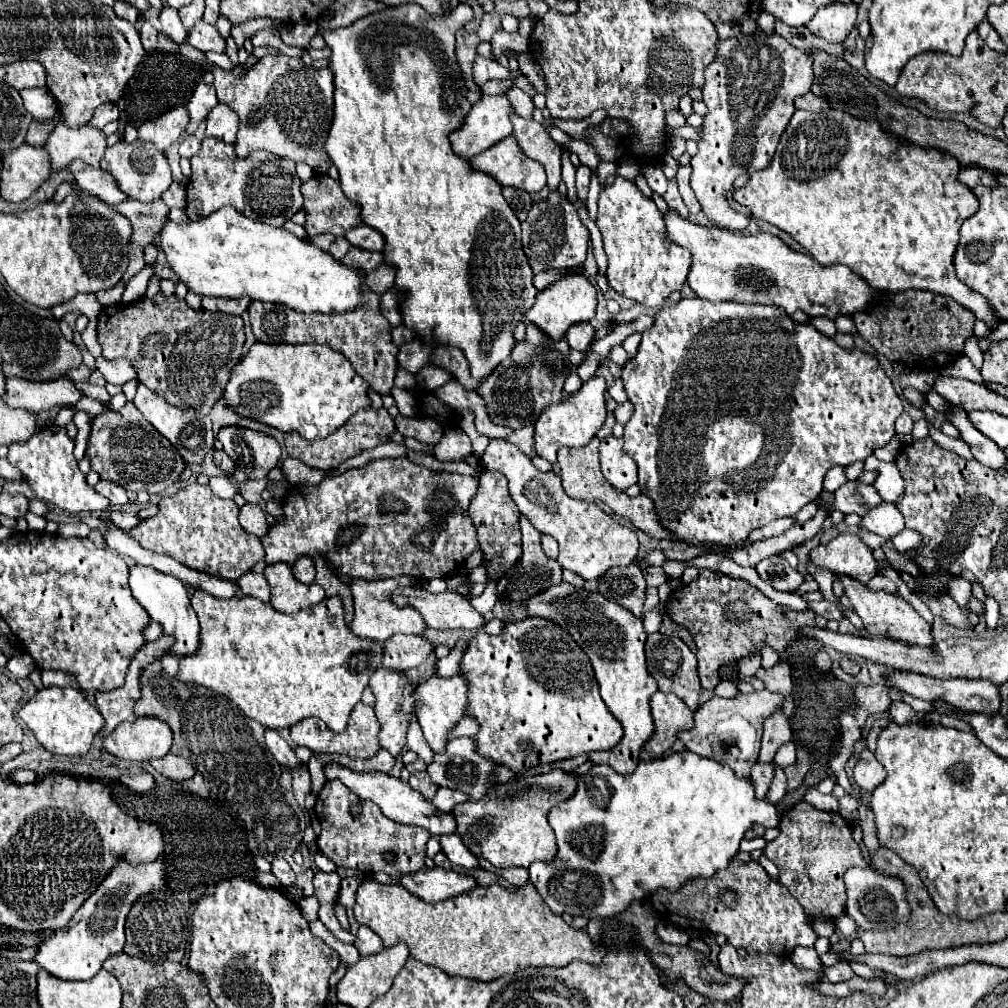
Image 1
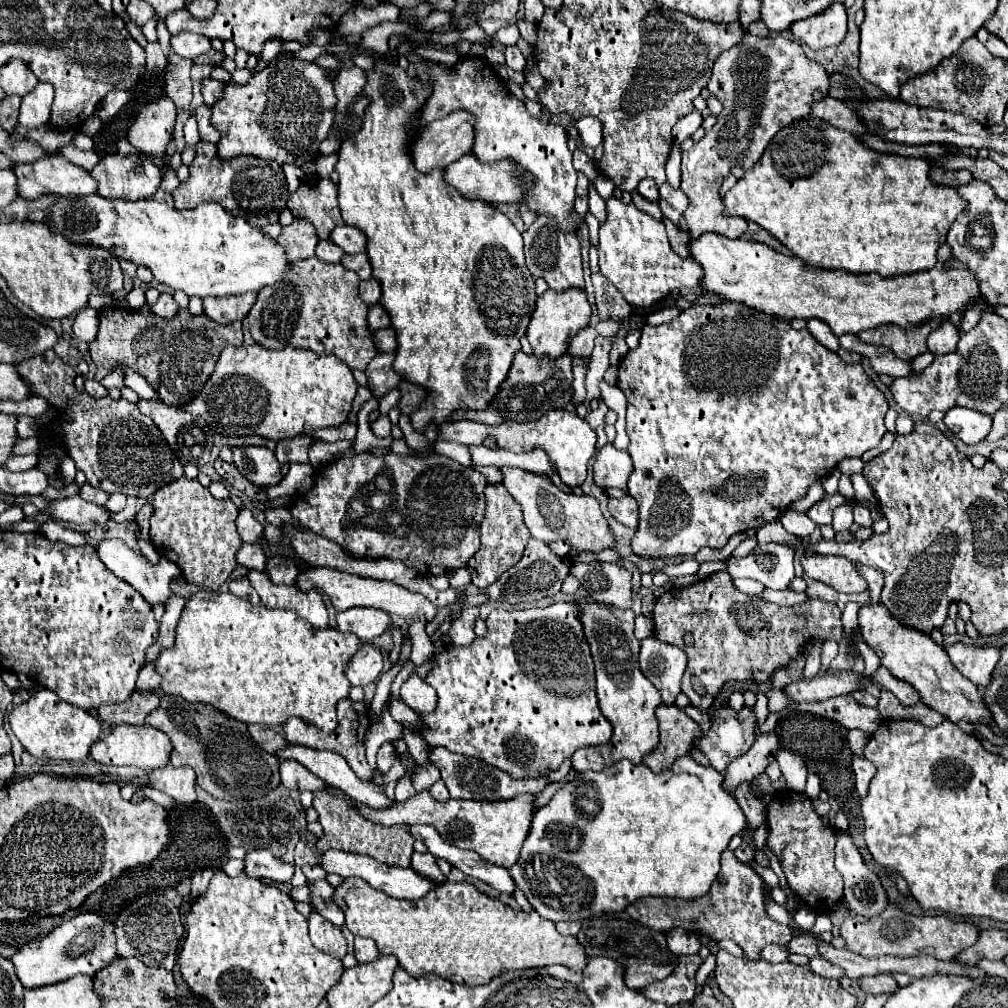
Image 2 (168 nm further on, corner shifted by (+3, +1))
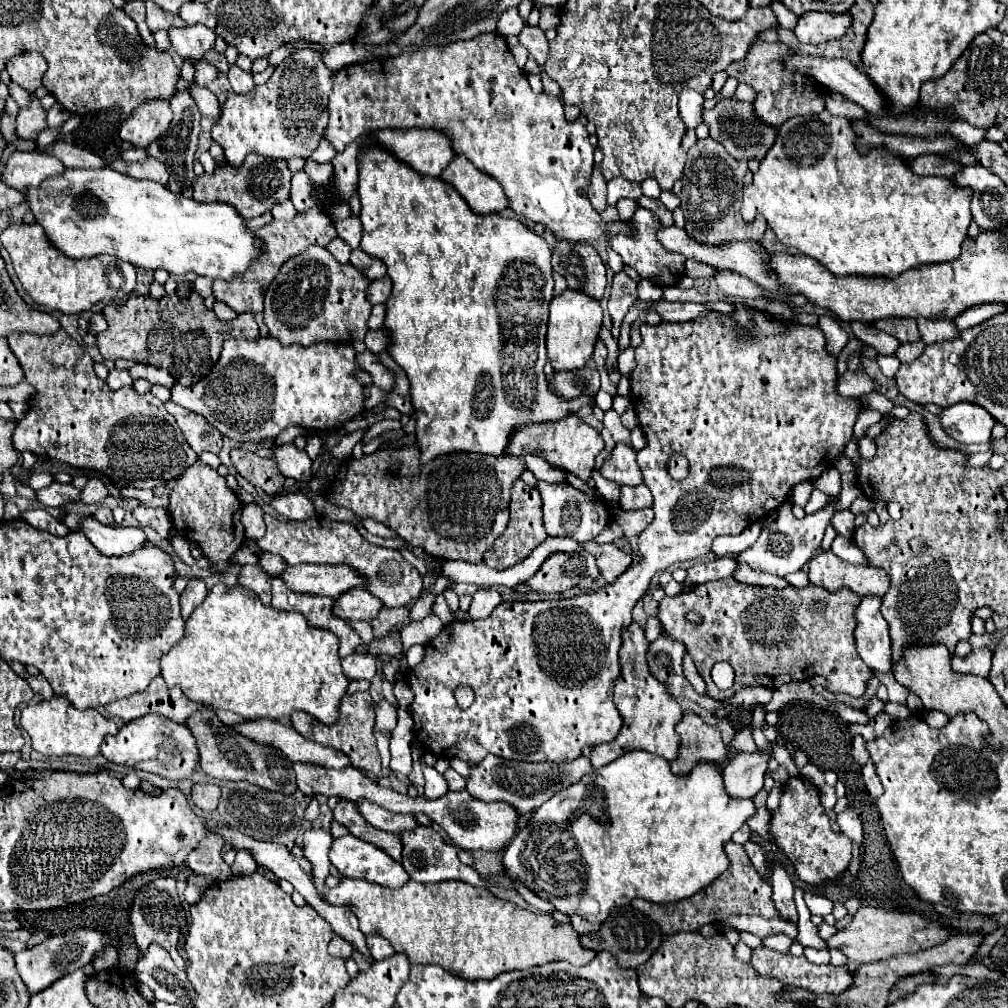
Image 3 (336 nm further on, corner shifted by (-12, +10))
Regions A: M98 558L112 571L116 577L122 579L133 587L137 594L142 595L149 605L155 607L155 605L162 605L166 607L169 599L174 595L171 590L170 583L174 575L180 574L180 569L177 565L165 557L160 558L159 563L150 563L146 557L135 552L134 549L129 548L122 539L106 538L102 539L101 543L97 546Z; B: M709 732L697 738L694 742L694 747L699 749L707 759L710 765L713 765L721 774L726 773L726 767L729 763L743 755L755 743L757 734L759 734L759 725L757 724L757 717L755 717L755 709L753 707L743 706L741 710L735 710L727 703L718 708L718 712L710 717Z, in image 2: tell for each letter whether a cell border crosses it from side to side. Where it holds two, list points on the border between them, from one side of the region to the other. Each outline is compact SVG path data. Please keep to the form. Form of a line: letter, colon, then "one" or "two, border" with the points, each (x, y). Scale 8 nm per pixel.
A: one
B: one

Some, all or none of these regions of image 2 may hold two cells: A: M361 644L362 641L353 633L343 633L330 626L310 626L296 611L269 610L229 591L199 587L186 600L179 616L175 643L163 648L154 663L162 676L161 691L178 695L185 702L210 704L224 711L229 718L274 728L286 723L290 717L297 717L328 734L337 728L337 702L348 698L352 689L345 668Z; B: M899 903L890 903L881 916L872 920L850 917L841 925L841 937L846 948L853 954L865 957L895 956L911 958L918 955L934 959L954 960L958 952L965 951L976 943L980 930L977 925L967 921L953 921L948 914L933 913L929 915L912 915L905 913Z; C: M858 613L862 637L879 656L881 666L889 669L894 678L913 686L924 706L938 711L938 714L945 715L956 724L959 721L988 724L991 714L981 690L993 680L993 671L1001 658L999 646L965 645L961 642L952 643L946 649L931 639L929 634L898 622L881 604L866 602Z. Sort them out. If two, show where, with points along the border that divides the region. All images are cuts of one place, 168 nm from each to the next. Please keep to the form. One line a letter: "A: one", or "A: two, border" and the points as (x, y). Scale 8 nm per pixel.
A: one
B: one
C: two, border (948, 649), (950, 662), (958, 672), (981, 689)

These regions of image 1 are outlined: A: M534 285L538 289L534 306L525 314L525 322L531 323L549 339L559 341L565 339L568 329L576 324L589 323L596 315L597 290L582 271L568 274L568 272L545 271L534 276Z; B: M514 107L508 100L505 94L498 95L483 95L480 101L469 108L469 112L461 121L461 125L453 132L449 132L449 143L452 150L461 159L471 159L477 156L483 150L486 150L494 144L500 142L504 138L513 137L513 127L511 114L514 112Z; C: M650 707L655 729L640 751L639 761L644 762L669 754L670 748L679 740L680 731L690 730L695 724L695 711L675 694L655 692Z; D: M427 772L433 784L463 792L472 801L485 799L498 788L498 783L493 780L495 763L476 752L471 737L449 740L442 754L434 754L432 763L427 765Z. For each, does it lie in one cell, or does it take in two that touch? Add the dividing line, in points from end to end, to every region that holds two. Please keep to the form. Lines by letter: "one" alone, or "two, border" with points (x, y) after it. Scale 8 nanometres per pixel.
A: two, border (568, 274), (559, 277), (539, 291)
B: one
C: one
D: one

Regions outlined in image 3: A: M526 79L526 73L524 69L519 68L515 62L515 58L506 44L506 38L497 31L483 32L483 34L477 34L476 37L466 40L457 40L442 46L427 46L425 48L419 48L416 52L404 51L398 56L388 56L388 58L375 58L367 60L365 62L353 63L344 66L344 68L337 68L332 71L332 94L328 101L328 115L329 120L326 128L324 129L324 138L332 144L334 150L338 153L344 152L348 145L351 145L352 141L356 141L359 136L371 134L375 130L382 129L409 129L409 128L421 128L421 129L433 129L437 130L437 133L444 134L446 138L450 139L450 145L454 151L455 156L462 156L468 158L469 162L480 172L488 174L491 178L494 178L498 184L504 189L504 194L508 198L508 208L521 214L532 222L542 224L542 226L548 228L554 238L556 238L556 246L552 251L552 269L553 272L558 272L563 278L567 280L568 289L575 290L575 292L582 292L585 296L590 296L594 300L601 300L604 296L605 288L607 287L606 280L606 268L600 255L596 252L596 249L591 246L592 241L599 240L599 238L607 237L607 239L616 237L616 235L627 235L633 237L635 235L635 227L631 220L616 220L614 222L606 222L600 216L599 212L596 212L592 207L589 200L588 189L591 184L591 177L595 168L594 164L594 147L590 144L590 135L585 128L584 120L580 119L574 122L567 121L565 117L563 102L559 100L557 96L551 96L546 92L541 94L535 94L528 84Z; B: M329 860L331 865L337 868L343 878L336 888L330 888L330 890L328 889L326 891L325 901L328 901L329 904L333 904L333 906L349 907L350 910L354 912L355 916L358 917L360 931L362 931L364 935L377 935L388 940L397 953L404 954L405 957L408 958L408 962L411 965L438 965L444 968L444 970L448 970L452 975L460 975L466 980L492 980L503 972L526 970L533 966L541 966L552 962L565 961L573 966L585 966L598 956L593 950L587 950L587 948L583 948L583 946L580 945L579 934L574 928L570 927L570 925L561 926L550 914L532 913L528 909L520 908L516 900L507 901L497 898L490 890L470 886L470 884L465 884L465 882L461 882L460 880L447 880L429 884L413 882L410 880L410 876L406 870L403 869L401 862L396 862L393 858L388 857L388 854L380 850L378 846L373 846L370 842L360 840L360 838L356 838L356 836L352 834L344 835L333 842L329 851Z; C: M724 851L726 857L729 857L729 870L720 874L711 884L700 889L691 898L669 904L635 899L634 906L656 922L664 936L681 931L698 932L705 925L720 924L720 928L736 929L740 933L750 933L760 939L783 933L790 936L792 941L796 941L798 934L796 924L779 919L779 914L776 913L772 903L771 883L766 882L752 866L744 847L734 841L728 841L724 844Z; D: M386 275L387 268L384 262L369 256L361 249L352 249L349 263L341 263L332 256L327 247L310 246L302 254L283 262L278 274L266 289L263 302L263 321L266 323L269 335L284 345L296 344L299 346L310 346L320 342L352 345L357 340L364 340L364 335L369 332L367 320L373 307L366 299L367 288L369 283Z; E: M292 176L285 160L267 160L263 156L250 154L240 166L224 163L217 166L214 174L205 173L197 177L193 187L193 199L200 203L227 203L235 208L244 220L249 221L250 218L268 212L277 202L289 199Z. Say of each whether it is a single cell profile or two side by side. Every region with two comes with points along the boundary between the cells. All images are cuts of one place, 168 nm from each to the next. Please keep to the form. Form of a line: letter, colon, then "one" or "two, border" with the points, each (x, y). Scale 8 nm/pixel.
A: two, border (556, 240), (567, 239), (569, 241), (590, 243)
B: two, border (343, 877), (360, 877), (385, 887), (393, 888), (400, 887), (409, 880)
C: two, border (778, 918), (746, 915), (728, 916), (719, 923)
D: two, border (349, 263), (357, 267), (369, 282)
E: one

